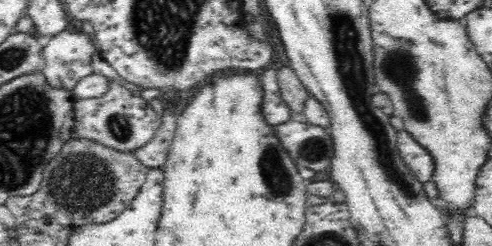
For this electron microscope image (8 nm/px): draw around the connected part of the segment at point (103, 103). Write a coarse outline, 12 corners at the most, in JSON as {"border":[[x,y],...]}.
{"border":[[114,79],[74,101],[74,136],[132,152],[160,127],[149,101]]}

